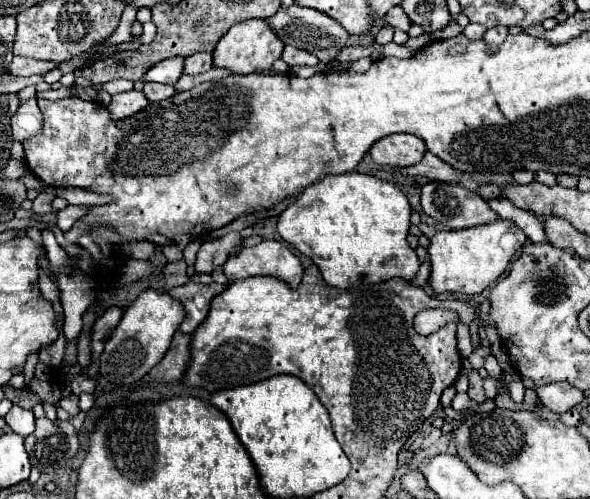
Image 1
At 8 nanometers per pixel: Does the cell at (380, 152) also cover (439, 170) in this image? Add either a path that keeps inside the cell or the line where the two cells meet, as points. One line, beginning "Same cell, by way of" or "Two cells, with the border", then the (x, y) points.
Two cells, with the border (396, 170), (398, 168), (405, 168), (416, 165), (417, 163), (419, 163), (419, 161), (421, 161), (423, 155), (428, 150)

